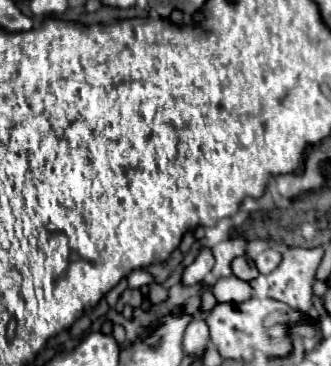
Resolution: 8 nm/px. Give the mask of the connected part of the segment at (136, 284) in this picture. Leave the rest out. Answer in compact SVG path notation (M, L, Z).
M134 270L134 272L128 274L128 286L130 288L142 288L142 286L150 284L152 280L154 278L148 272L144 272L144 270Z

